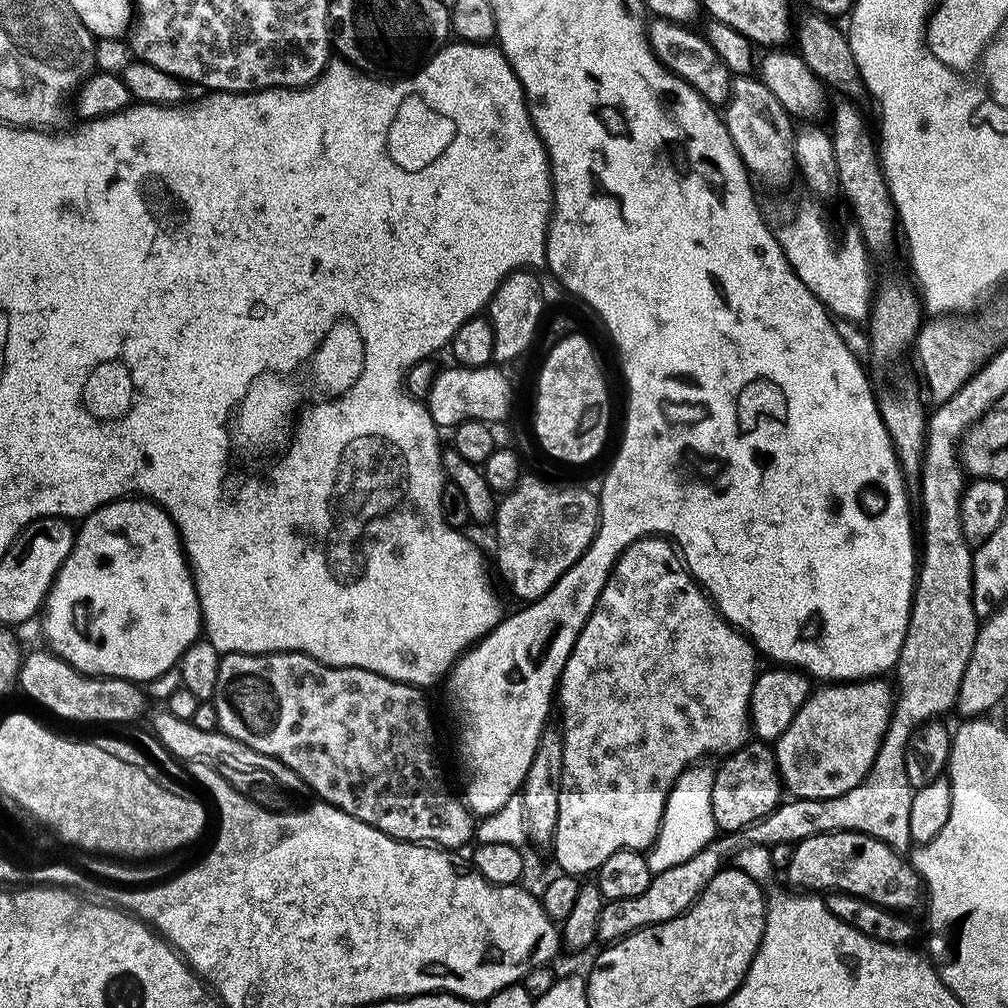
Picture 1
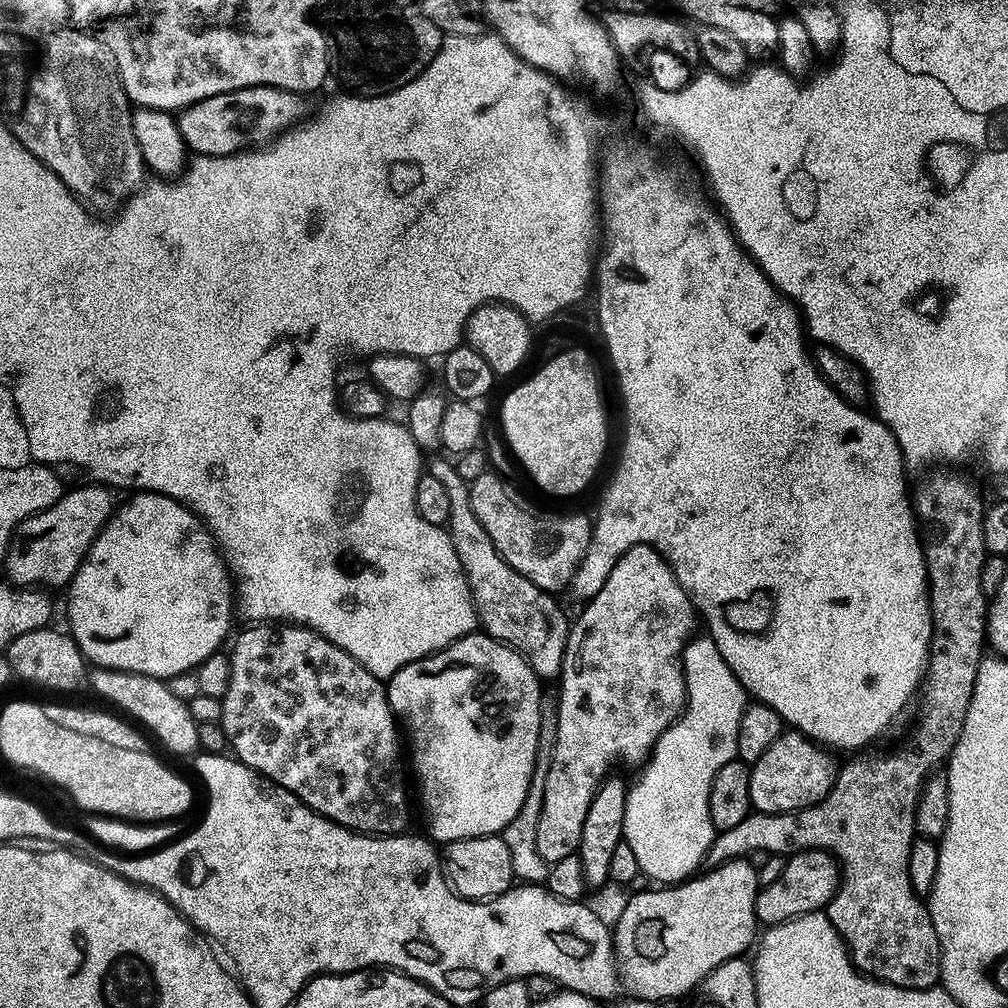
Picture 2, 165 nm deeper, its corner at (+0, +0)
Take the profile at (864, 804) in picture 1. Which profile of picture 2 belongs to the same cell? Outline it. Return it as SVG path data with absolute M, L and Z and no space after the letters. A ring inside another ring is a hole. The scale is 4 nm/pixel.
M936 470L936 473L934 473L917 492L916 489L914 492L914 515L918 521L918 531L924 545L924 561L928 567L928 599L932 606L932 646L928 649L928 666L922 681L922 691L918 696L918 704L920 700L920 717L916 720L916 729L908 736L908 745L906 745L905 748L896 748L893 752L884 752L877 760L856 760L853 764L846 765L845 768L843 765L838 772L839 783L832 789L828 797L812 807L804 807L800 811L783 812L778 815L766 815L764 812L757 812L755 810L749 812L746 818L742 818L742 821L738 822L738 826L734 826L734 830L717 832L716 837L712 840L710 850L704 855L704 864L707 865L708 868L717 868L720 864L725 864L728 860L744 858L753 852L767 852L769 855L786 856L794 852L803 852L806 849L820 848L824 851L829 851L837 859L841 873L844 873L847 877L848 875L856 876L858 874L862 876L876 876L876 880L841 879L840 886L837 888L834 898L829 902L826 911L830 922L836 928L837 934L839 934L845 944L848 945L848 955L852 957L852 962L856 965L857 972L863 974L865 977L872 977L875 980L883 980L886 983L906 988L937 987L937 985L940 984L940 963L942 962L942 952L940 951L938 934L934 930L934 922L932 921L932 916L928 913L927 903L925 903L910 886L908 859L910 858L910 846L916 839L916 827L914 826L916 799L920 796L920 792L924 788L924 779L926 779L933 770L939 769L941 765L947 761L949 755L954 750L954 746L958 742L958 738L962 734L962 726L966 722L966 714L970 710L970 698L974 694L974 682L978 678L978 666L986 655L986 629L988 627L989 601L986 599L986 593L982 586L982 570L984 569L984 561L986 559L986 549L984 547L984 539L982 538L982 522L984 521L984 513L986 511L986 500L980 497L979 490L976 489L966 477L959 476L956 472L959 471ZM935 736L937 742L941 745L932 745L932 739L934 739ZM889 812L892 812L892 824L886 820L890 816ZM850 864L866 865L858 868L856 866L850 866ZM870 864L878 864L878 866L872 866Z

